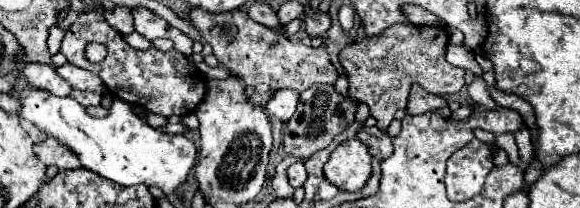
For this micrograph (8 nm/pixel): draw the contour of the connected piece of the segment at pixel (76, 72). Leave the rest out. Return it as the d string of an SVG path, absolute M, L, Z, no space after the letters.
M74 64L60 66L58 74L70 84L72 90L92 90L92 92L98 92L98 94L104 92L104 84L96 74L84 70L84 68L78 68Z

